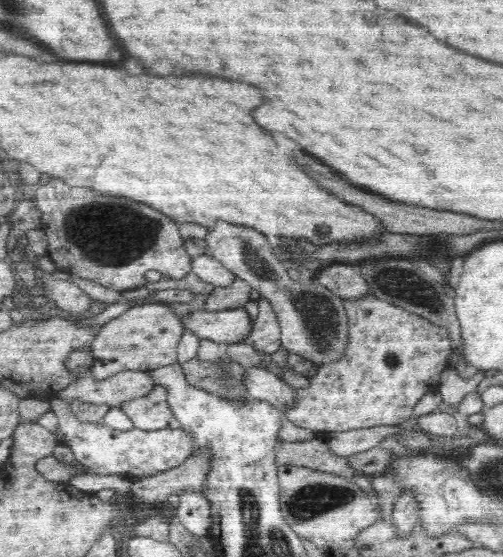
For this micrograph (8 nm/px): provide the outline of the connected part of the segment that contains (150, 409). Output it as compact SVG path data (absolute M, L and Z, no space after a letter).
M154 385L152 391L148 392L140 399L127 400L127 402L121 403L120 409L130 418L135 428L143 431L155 431L165 428L181 429L182 427L179 420L175 418L173 412L169 408L167 394L169 394L169 391L167 391L165 387Z

